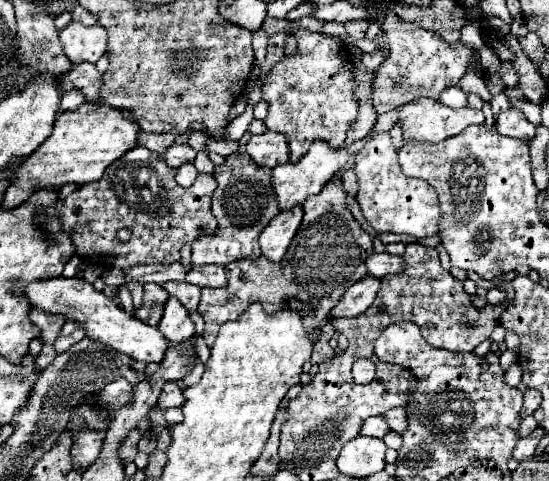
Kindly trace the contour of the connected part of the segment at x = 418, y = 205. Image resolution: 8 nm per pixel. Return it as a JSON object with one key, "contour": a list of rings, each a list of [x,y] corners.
{"contour":[[[379,132],[367,140],[367,144],[355,156],[357,174],[357,202],[367,224],[375,232],[411,234],[415,238],[439,236],[439,200],[437,192],[421,178],[409,178],[403,174],[397,162],[397,150],[387,132]]]}

